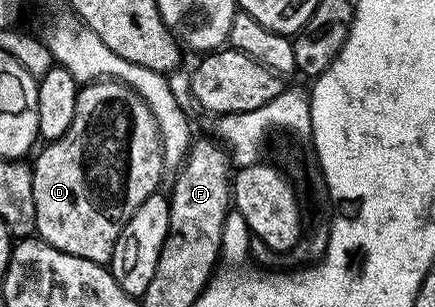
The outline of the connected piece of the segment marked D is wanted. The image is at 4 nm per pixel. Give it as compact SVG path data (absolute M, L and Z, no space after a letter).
M97 79L79 86L74 103L74 119L57 141L47 142L36 161L31 162L34 187L35 232L41 241L70 255L90 259L107 266L114 255L118 235L142 207L144 200L161 188L160 176L166 173L160 132L150 107L137 93L121 81Z

